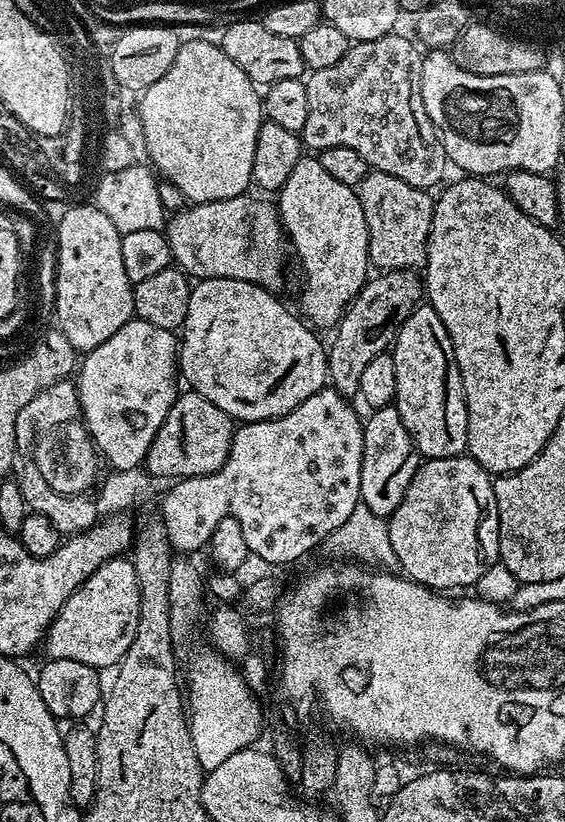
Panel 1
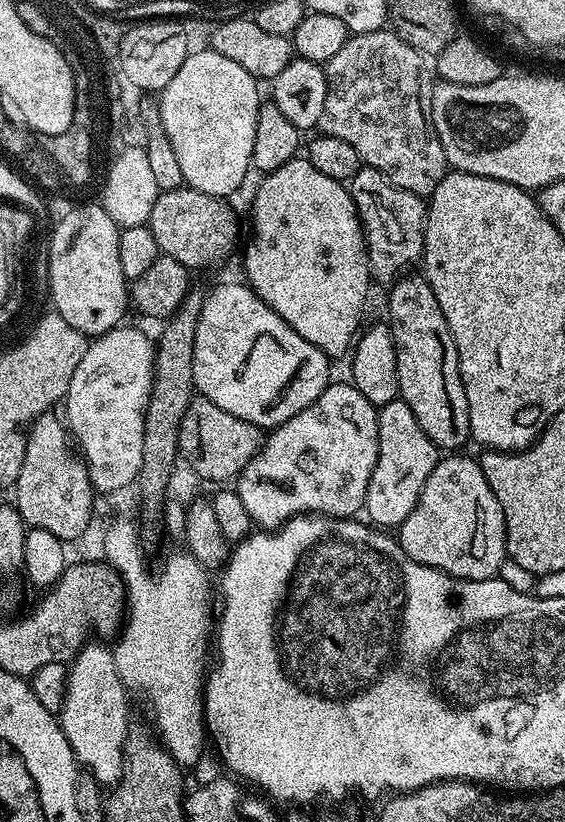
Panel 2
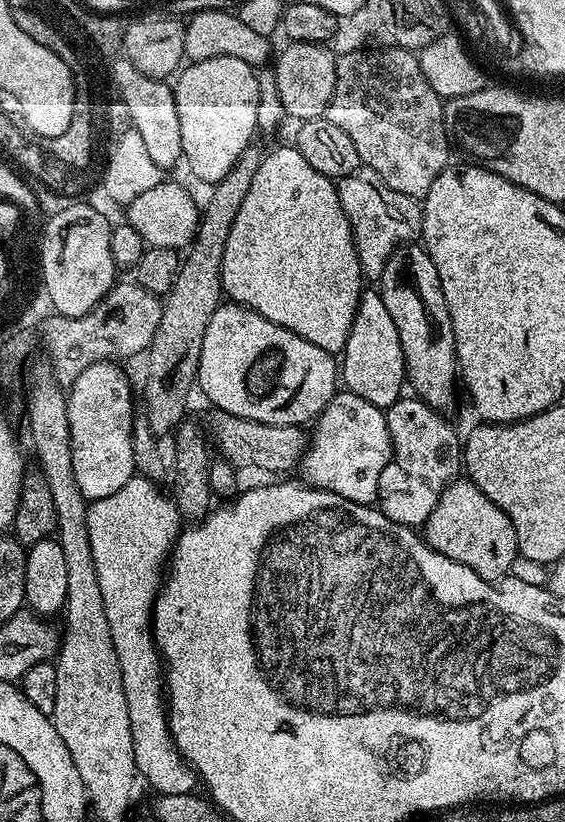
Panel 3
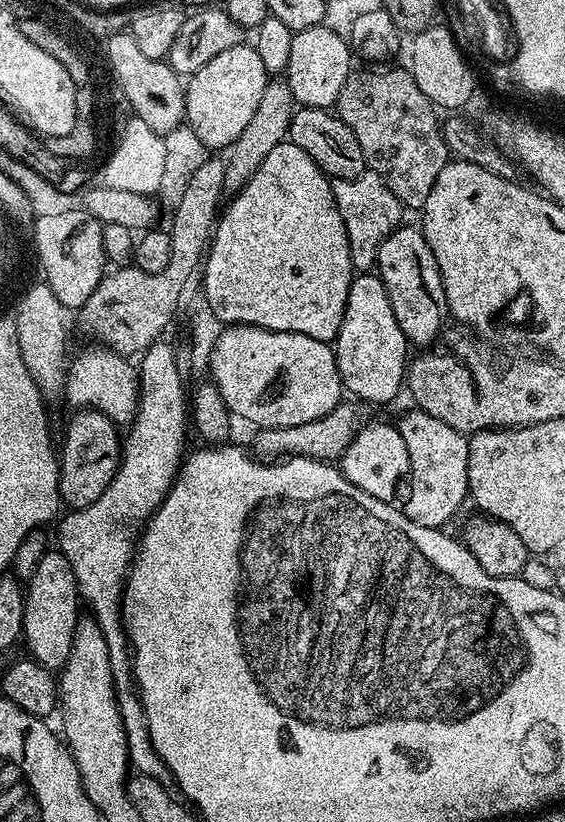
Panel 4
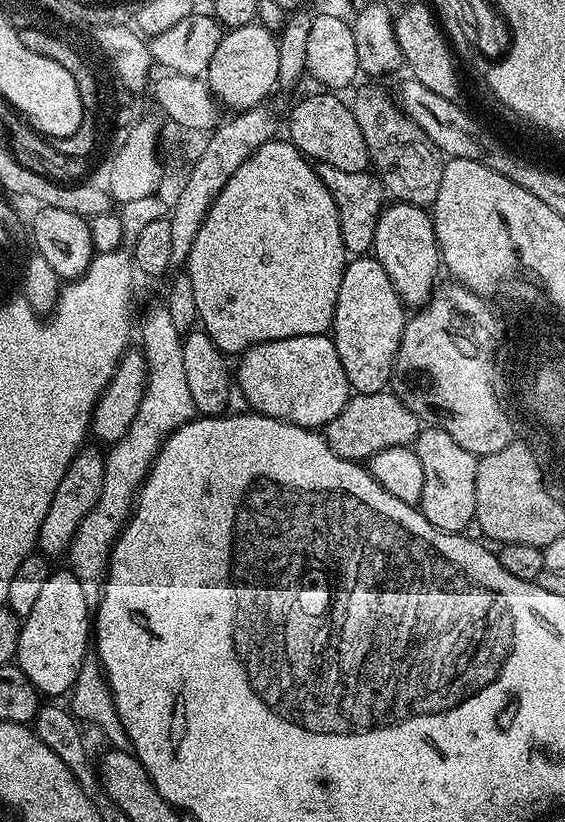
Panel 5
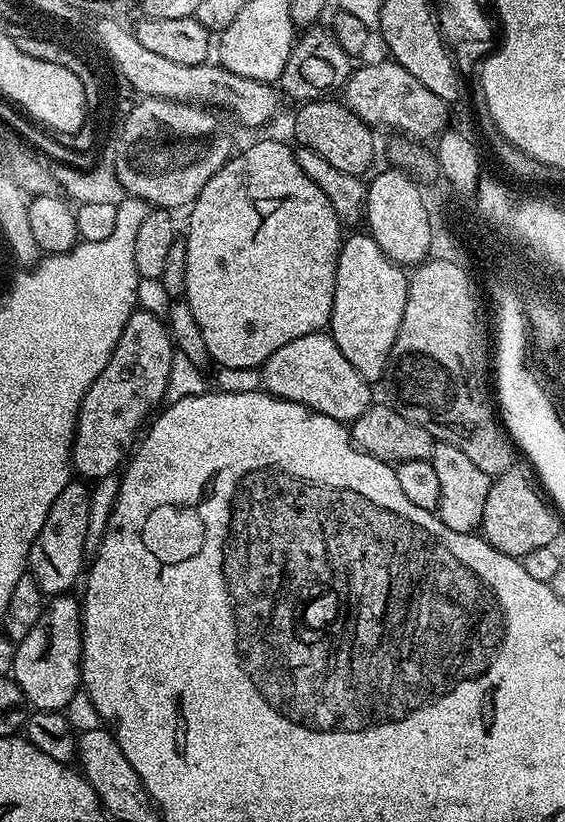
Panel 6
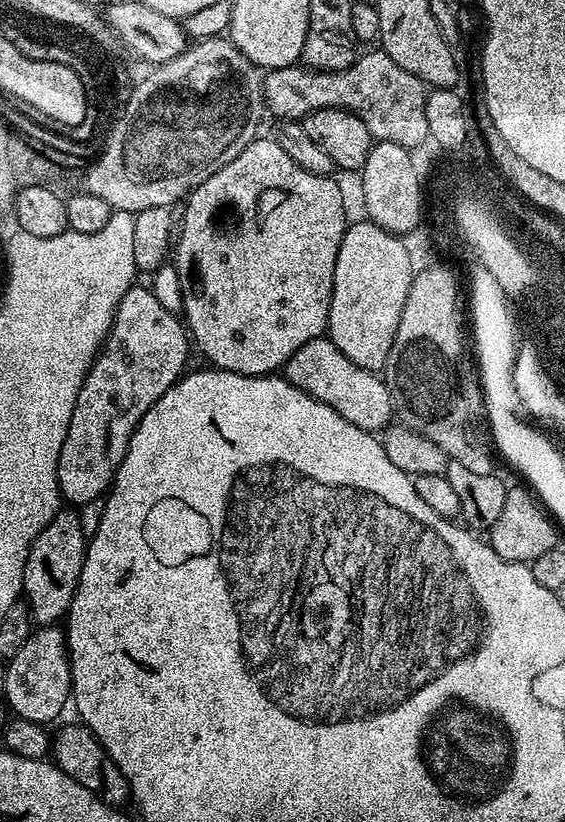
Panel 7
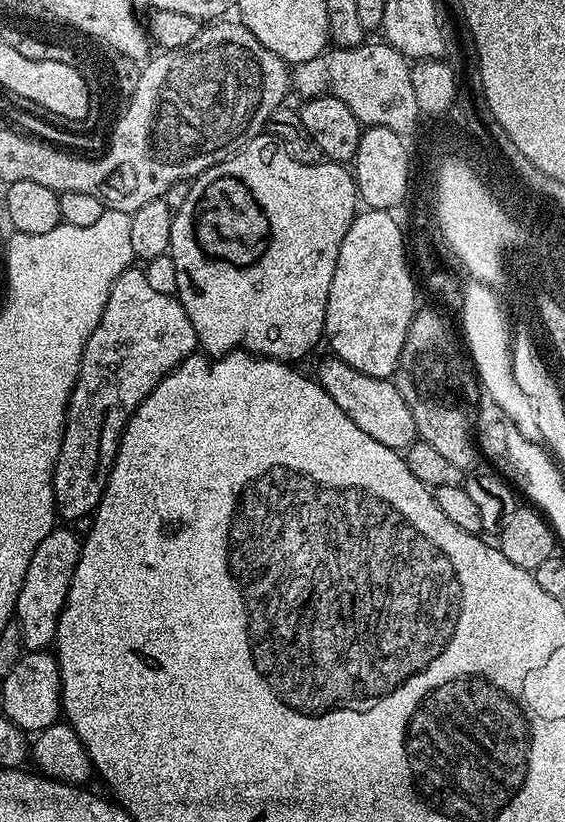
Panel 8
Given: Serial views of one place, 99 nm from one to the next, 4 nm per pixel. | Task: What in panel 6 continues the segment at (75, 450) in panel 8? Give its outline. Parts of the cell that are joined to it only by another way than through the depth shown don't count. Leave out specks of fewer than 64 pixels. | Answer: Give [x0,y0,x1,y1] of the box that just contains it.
[72,312,173,482]

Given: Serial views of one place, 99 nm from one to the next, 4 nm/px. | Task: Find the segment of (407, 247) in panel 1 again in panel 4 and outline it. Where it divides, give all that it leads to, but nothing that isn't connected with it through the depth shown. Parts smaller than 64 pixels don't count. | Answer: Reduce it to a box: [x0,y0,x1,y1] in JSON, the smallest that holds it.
[332,170,406,274]

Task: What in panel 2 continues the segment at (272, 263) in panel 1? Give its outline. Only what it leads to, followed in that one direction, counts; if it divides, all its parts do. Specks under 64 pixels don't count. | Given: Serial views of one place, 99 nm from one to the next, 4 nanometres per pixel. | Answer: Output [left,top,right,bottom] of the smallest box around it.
[147,186,240,270]

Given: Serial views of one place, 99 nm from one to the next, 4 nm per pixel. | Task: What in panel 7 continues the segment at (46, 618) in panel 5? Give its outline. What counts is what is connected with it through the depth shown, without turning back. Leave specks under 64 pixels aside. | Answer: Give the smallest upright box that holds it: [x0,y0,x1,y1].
[2,626,72,725]

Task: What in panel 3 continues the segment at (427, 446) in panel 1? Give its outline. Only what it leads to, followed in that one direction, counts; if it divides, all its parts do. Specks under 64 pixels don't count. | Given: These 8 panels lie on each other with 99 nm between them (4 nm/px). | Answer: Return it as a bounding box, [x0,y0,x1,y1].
[378,243,458,414]

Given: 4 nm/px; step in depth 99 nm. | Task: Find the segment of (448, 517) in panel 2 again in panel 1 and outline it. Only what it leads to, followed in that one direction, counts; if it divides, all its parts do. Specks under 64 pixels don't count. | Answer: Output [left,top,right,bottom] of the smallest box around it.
[387,454,500,590]

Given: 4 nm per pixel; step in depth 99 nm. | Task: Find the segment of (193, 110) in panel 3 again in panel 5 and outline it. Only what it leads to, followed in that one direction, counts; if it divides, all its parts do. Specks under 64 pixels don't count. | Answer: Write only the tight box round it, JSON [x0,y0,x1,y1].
[206,22,278,110]

